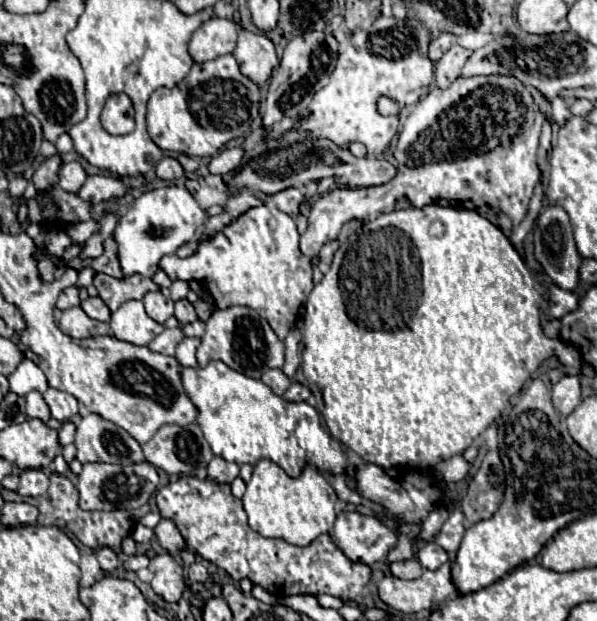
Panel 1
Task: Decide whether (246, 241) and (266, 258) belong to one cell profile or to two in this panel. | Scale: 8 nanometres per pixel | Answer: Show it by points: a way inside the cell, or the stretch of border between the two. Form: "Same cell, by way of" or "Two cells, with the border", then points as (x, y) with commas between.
Same cell, by way of (256, 238)

